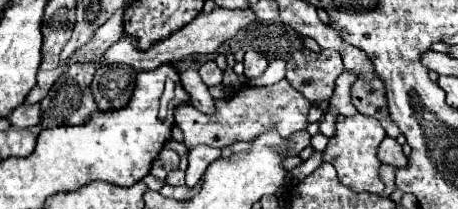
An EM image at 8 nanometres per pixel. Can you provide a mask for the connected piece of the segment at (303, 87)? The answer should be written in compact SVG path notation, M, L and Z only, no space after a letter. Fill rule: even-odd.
M299 49L287 61L287 81L311 103L329 101L335 79L343 71L341 55L337 51L313 53Z

